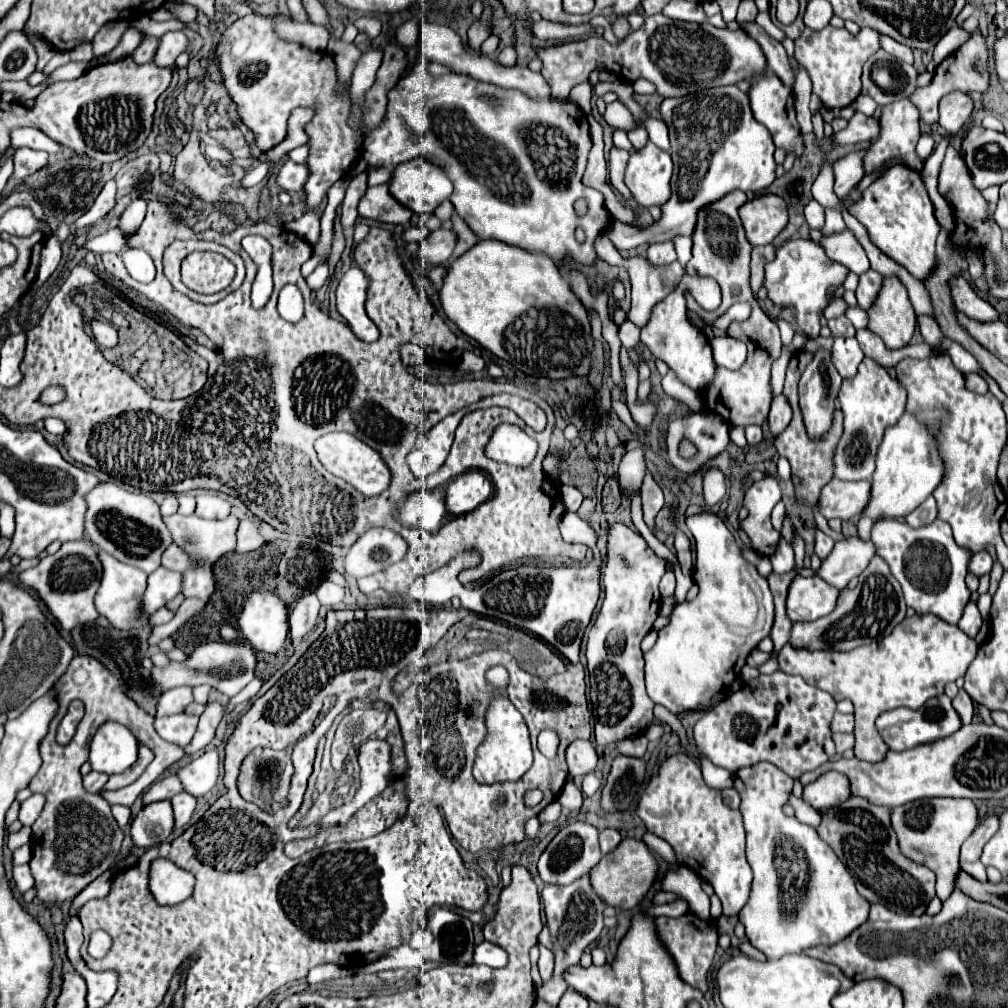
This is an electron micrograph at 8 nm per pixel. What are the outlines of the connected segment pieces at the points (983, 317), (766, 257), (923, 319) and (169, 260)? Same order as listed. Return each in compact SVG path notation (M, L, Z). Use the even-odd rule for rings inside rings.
M958 276L950 282L950 286L952 286L952 298L954 298L954 304L956 304L958 312L966 314L968 318L972 318L976 322L994 322L994 320L998 320L996 308L992 308L986 300L982 300L974 292L974 288L970 286L968 280Z
M756 246L752 250L752 262L750 262L750 288L754 290L754 294L762 288L762 270L766 266L766 262L770 262L770 258L774 258L774 246Z
M918 316L918 330L920 330L924 342L932 348L938 348L940 342L944 340L944 334L942 334L938 322L930 316Z
M204 240L172 242L172 244L164 250L164 260L162 260L162 264L164 264L164 276L170 280L170 284L172 284L178 292L182 292L182 294L186 294L186 296L190 298L192 290L188 290L188 288L182 284L182 280L180 280L180 264L182 264L182 260L184 260L188 254L192 254L192 252L198 252L198 250L210 250L210 252L214 252L216 248L218 248L216 242L204 242Z

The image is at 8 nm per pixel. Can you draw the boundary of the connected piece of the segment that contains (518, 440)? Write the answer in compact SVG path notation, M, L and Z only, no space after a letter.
M508 422L496 426L485 448L488 458L512 466L522 466L522 468L532 464L536 452L538 452L538 442L530 438L520 426Z

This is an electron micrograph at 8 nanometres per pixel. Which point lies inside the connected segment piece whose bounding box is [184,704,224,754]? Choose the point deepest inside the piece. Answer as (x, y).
(213, 714)

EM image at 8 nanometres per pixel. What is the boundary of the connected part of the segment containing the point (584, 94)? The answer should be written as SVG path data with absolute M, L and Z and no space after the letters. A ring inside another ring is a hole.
M588 82L574 86L570 92L570 100L574 100L586 114L590 114L590 98L592 98L592 86Z

